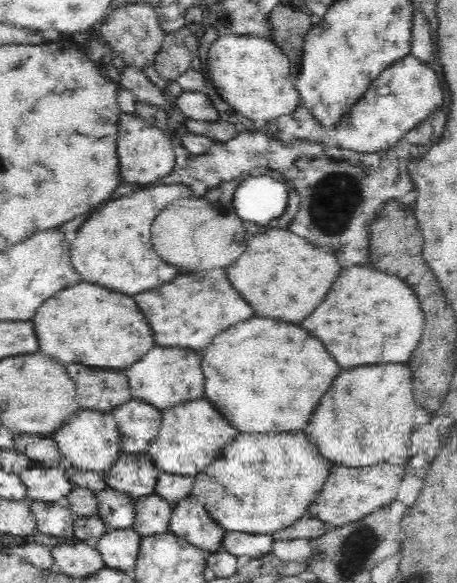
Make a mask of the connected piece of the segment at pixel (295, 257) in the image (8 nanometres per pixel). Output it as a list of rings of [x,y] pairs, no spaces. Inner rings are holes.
[[[271,228],[267,234],[253,236],[247,244],[245,254],[227,268],[231,286],[235,290],[241,290],[241,294],[257,308],[255,312],[285,320],[305,320],[323,302],[337,274],[339,264],[333,254],[327,254],[281,228]],[[283,290],[295,290],[293,300],[291,294]]]

